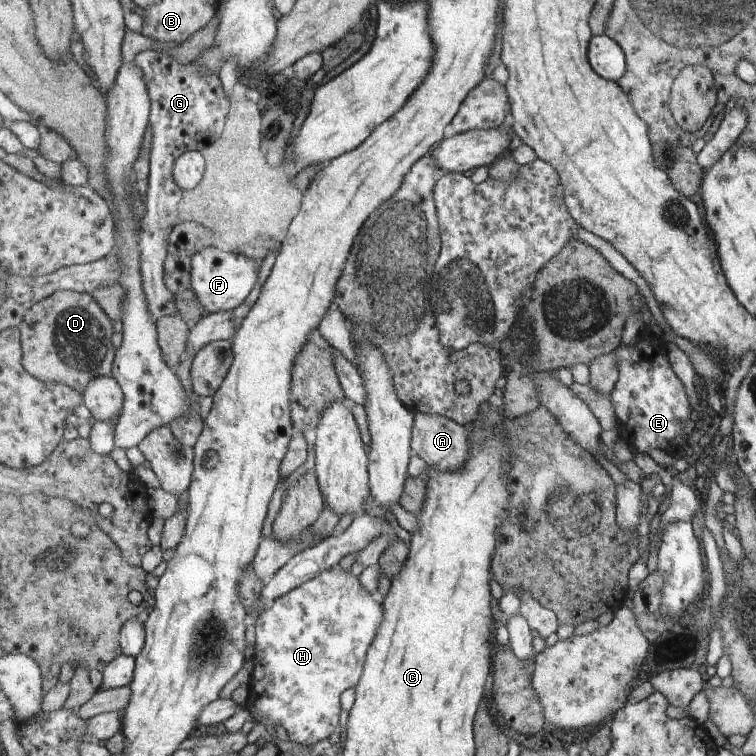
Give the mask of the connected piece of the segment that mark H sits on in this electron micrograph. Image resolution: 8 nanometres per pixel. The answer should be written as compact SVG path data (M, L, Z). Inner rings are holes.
M339 567L321 573L278 598L257 620L253 620L257 636L253 645L256 667L249 685L257 699L254 704L256 716L250 718L264 724L271 732L274 726L282 726L289 742L302 745L314 744L339 732L339 718L343 714L343 706L339 705L341 694L347 688L355 689L360 683L369 647L383 620L383 604L365 590L359 576L355 578Z

